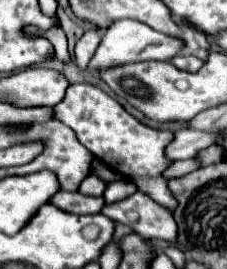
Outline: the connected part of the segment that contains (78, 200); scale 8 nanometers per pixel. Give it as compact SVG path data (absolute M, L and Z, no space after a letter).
M59 190L53 198L51 204L73 214L97 214L105 206L105 198L97 196L85 196L81 192L65 192Z

